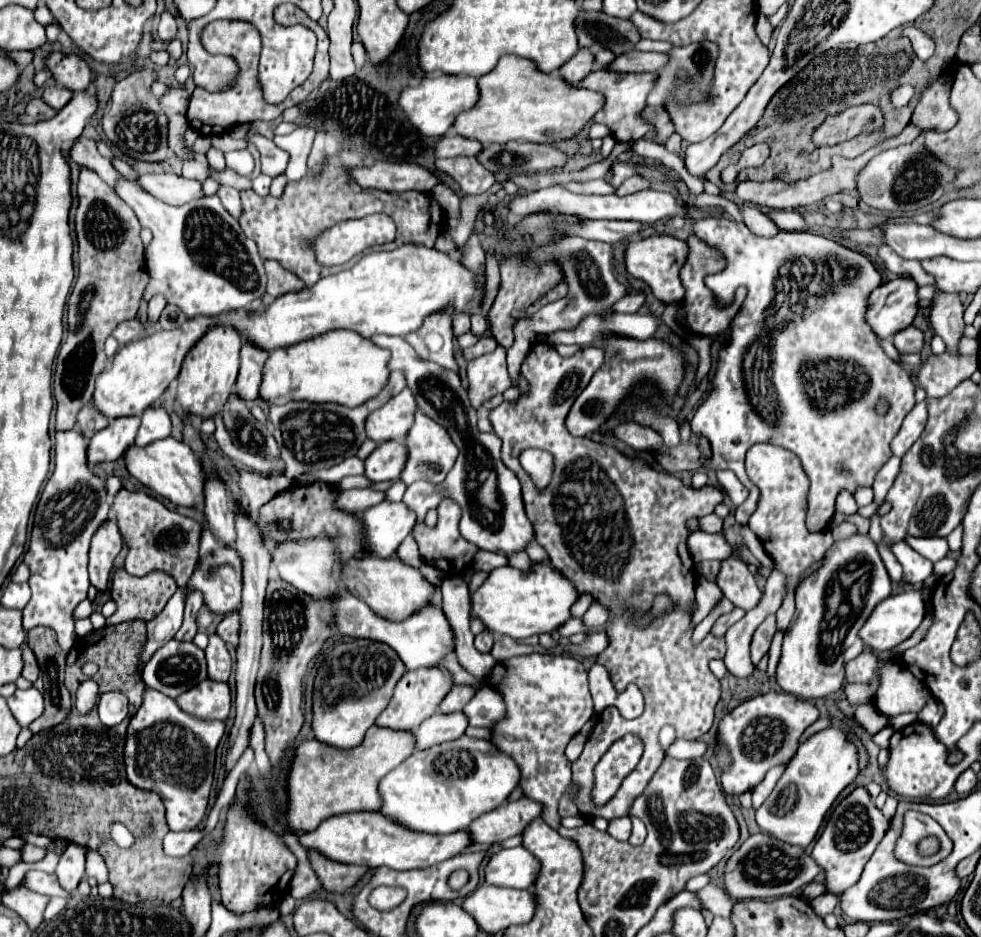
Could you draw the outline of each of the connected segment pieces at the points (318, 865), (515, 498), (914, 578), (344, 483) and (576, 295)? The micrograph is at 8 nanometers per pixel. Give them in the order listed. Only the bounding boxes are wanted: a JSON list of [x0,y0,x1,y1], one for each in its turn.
[[309,850,367,892],[371,336,533,556],[891,542,933,588],[337,474,373,490],[507,236,627,354]]

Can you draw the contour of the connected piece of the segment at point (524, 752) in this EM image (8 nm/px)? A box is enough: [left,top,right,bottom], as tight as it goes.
[489,654,593,828]

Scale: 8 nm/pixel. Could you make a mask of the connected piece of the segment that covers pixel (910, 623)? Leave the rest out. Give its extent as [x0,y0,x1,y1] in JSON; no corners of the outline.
[859,590,925,652]

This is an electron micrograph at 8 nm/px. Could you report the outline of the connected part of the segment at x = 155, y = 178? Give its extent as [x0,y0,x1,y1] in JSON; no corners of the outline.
[137,174,203,206]

